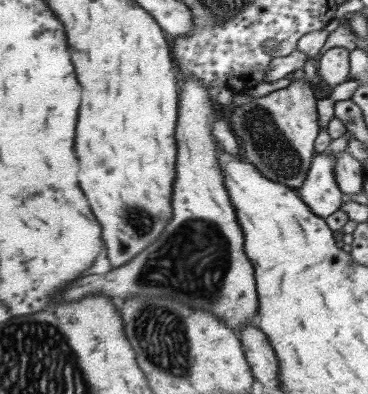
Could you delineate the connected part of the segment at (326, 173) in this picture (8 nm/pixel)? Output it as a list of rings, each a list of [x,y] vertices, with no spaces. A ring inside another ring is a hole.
[[[317,153],[304,185],[297,191],[311,210],[327,218],[342,212],[347,201],[336,174],[337,154]]]

